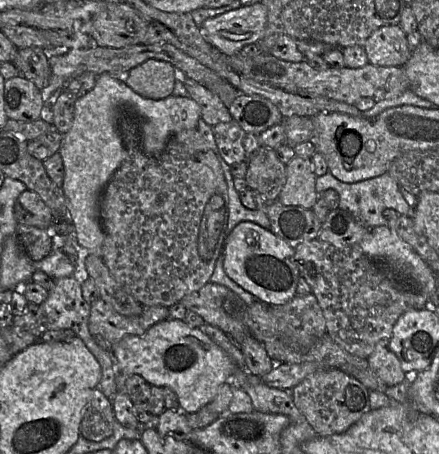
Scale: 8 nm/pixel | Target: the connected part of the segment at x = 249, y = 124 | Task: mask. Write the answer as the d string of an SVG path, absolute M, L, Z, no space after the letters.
M239 95L228 108L234 121L245 131L259 135L281 123L284 117L268 99L258 95Z

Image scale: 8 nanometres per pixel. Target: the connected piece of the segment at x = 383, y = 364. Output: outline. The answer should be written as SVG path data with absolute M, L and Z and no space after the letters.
M390 339L380 340L367 360L370 369L387 387L399 386L405 382L406 373L390 349Z

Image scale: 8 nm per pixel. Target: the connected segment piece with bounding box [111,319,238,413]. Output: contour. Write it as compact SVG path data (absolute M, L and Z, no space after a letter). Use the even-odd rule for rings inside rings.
M166 319L151 326L143 335L129 335L122 338L111 349L118 371L126 376L142 376L151 386L169 388L178 397L179 410L193 413L210 403L220 387L238 369L231 358L199 328L190 327L183 320Z

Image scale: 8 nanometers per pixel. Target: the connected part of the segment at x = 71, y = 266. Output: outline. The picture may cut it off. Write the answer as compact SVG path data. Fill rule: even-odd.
M71 238L62 249L53 250L41 261L33 261L35 271L41 271L52 279L72 277L76 268L77 251L71 244Z

